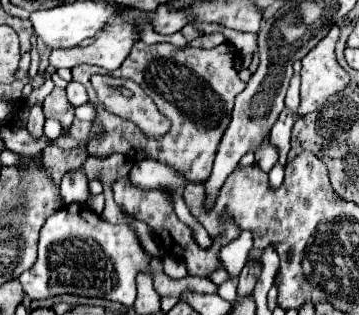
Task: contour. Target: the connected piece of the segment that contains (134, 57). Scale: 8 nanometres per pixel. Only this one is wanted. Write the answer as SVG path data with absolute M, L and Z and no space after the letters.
M143 41L133 45L123 65L113 71L113 77L127 77L141 85L143 91L147 91L147 95L155 101L157 109L163 111L163 115L171 121L169 133L159 139L143 135L137 125L113 113L107 113L97 103L89 77L101 71L105 69L97 65L77 65L73 69L73 81L79 81L87 87L89 103L95 105L97 117L93 119L93 125L101 129L95 137L89 139L87 151L97 157L107 157L111 153L125 153L123 147L129 147L125 155L133 161L141 161L147 157L157 159L181 171L187 181L205 181L211 173L217 145L225 129L229 127L233 101L245 89L245 83L239 79L239 71L235 69L235 47L231 43L221 43L213 49L195 49L191 45L187 45L185 49L177 49L169 43L145 45Z

